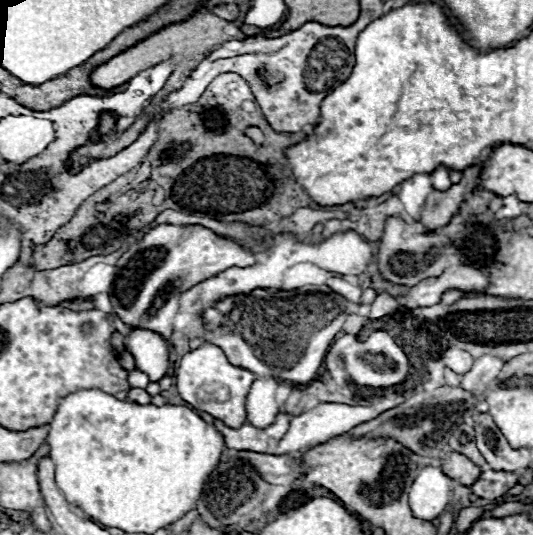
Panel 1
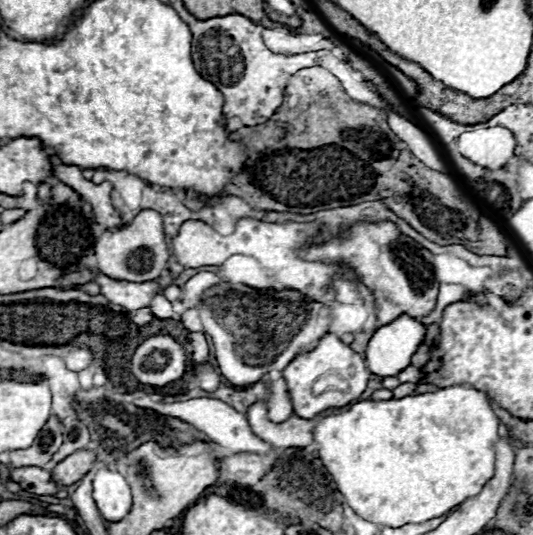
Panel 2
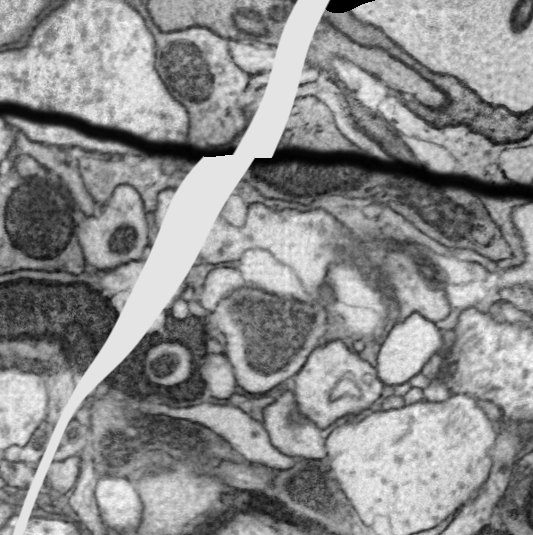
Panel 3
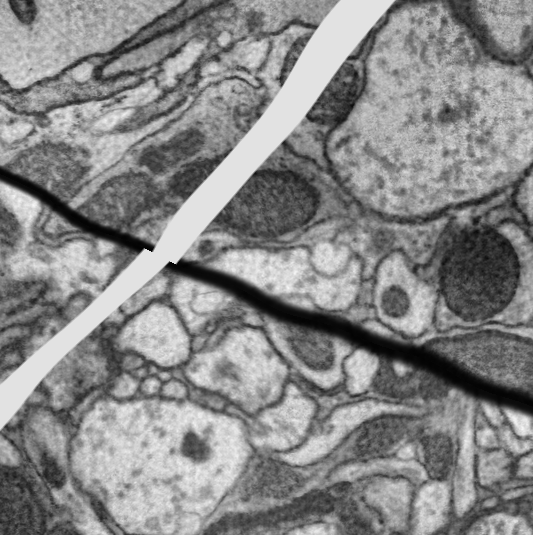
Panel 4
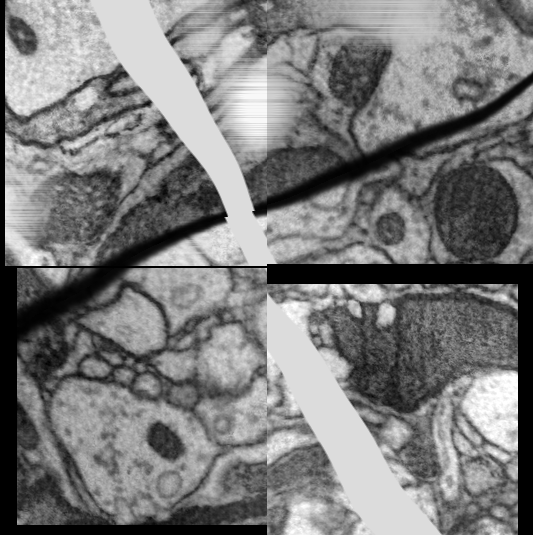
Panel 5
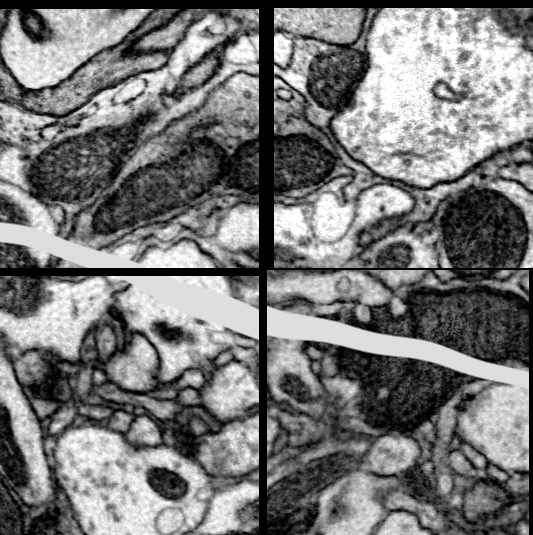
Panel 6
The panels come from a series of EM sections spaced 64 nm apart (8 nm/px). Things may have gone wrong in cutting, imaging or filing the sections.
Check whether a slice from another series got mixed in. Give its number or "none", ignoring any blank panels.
none

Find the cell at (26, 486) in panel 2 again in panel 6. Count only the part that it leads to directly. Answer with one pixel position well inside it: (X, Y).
(520, 484)

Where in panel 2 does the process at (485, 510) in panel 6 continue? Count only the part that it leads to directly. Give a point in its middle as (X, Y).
(69, 471)

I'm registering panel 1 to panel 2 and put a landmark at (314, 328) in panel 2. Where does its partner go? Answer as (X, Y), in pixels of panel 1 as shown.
(226, 333)

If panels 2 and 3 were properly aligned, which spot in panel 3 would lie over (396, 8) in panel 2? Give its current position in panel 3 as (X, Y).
(426, 18)

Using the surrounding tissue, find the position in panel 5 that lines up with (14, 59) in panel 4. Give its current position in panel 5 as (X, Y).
(13, 84)

